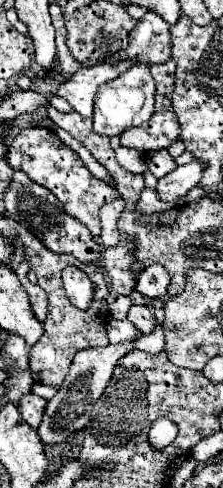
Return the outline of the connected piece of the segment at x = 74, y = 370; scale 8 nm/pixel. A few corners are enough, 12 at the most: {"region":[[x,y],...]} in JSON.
{"region":[[158,324],[138,342],[80,350],[40,424],[46,446],[82,430],[116,362],[164,352]]}

